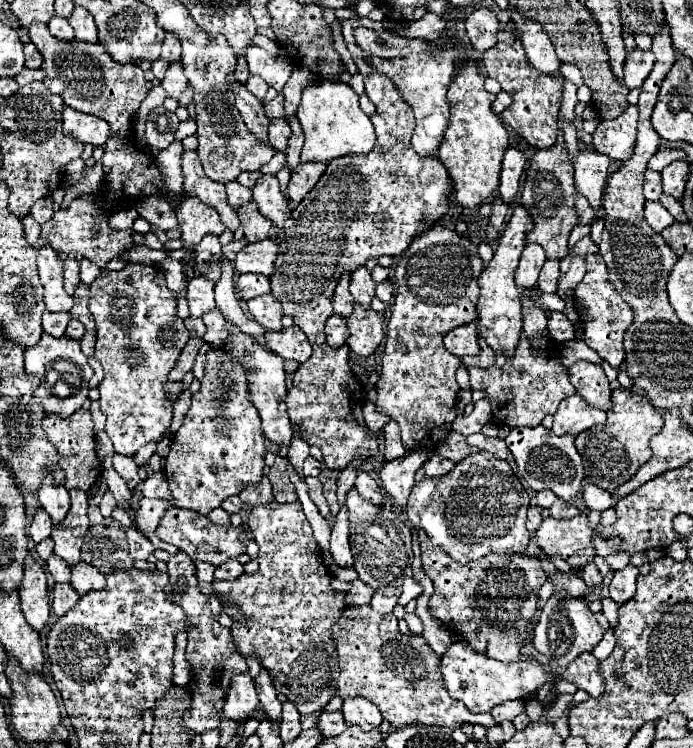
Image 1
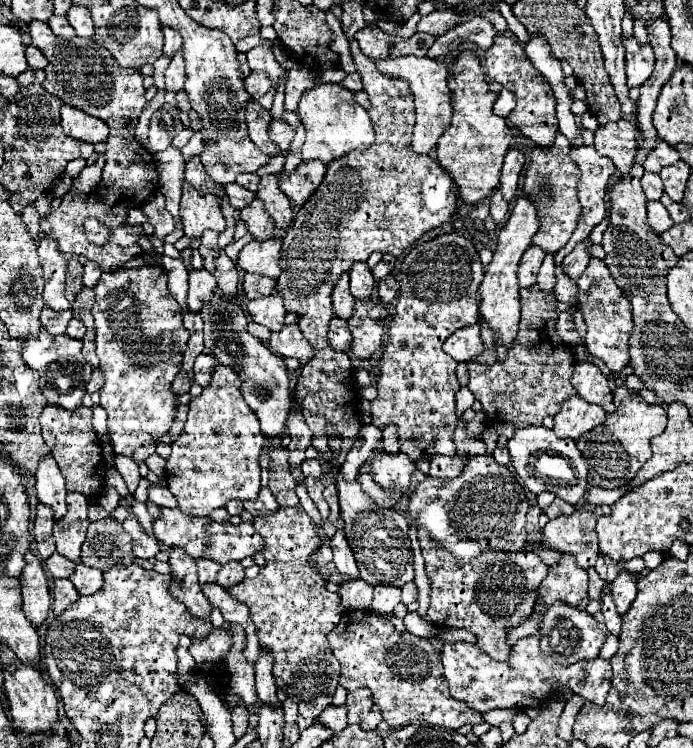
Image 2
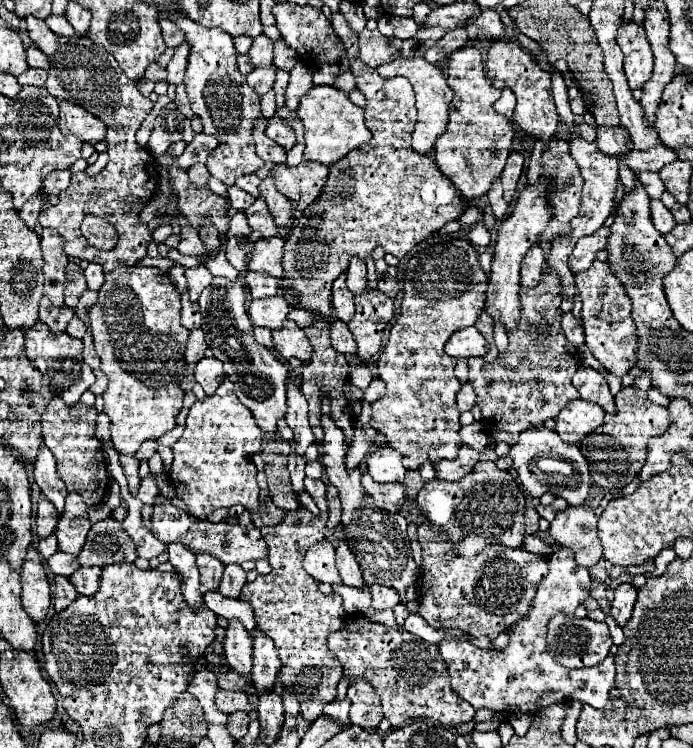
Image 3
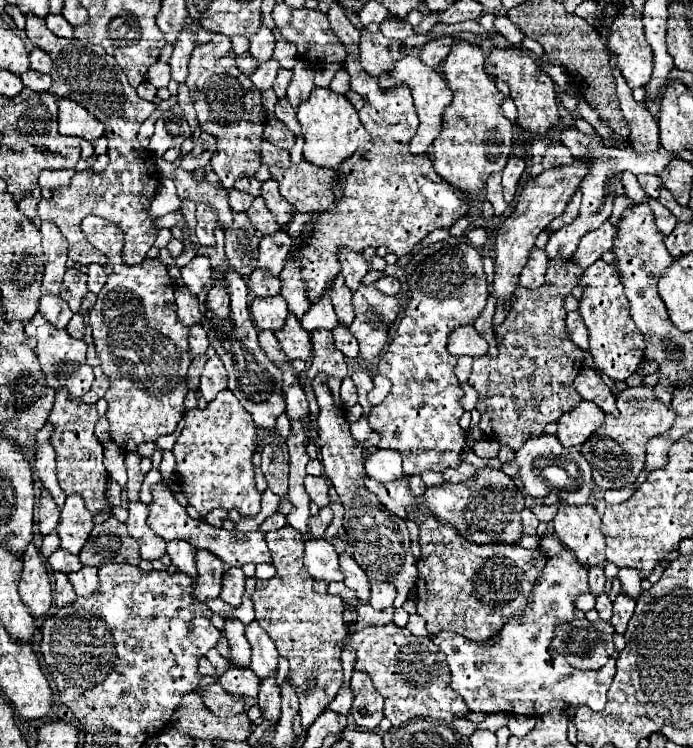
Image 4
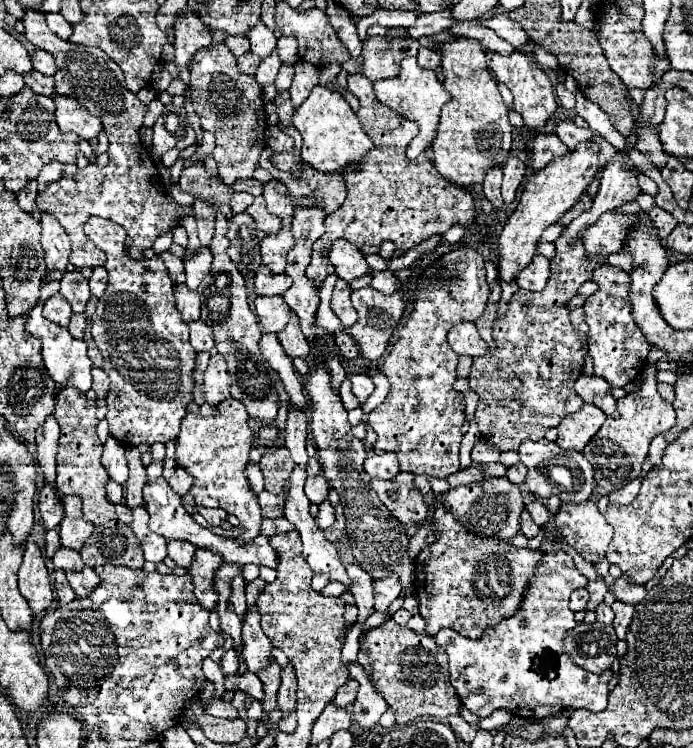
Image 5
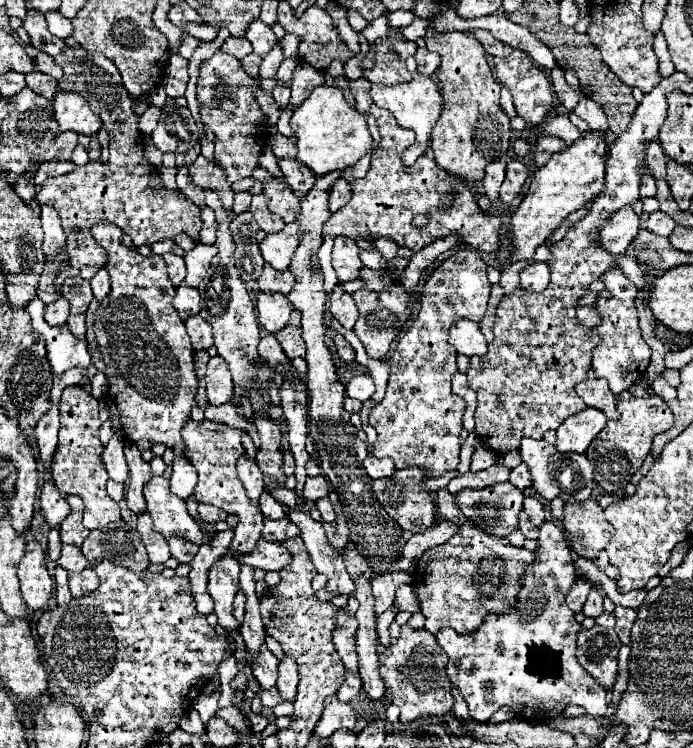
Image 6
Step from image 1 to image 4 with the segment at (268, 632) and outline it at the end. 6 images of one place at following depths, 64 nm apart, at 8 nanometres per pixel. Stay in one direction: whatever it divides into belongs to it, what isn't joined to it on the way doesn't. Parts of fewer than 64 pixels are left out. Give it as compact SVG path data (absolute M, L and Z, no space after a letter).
M322 508L316 516L310 516L310 528L306 534L296 532L290 524L280 530L266 532L264 536L272 552L276 576L270 580L256 580L256 588L252 592L258 624L270 634L280 656L290 662L286 680L292 684L292 688L296 688L304 732L326 710L342 686L340 648L336 644L348 632L348 626L342 620L344 602L340 596L318 596L312 588L312 576L302 566L306 538L324 538L324 530L330 520L332 510Z

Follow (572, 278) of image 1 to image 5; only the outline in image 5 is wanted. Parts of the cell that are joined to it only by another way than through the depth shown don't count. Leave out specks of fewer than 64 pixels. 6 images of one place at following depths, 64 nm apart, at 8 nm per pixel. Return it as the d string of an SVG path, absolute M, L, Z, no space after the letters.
M606 212L600 220L584 232L582 244L588 256L608 256L620 252L628 228L636 222L636 216L622 216L616 212Z

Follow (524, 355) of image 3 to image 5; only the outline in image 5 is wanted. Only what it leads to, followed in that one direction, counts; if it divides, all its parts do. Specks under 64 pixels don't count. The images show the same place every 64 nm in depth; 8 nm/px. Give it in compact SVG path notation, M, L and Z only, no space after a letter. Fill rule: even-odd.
M610 162L600 178L600 190L594 198L594 206L586 210L580 218L576 218L572 224L566 226L566 232L556 240L556 256L550 260L550 280L542 292L536 294L514 294L510 298L510 308L504 318L498 318L494 322L494 342L496 350L486 352L480 358L474 358L472 372L470 372L470 388L480 396L478 408L476 408L476 422L480 428L480 434L490 440L500 450L518 450L518 446L524 440L540 440L544 438L546 430L552 426L558 426L560 420L572 412L578 412L584 404L580 396L574 392L574 382L580 378L582 366L584 366L584 352L582 346L586 344L586 338L580 336L574 326L570 324L570 312L566 310L566 302L576 294L580 284L592 278L592 270L598 264L606 262L606 256L598 258L586 258L582 248L582 228L594 224L604 212L618 208L624 202L632 202L636 194L640 192L636 174L628 172L622 162ZM572 238L578 238L576 246L570 246Z

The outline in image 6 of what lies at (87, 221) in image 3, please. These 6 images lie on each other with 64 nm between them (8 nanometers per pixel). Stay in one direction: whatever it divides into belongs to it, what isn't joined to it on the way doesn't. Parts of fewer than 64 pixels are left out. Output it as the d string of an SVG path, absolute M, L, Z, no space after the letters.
M96 224L92 226L92 236L94 240L108 253L108 261L105 268L110 274L110 294L100 302L96 310L96 320L94 320L94 334L96 342L102 354L102 360L106 362L106 378L110 384L110 390L106 394L106 404L110 410L110 422L114 434L120 434L124 442L138 442L142 438L150 442L162 442L168 448L174 450L176 460L172 462L172 478L170 478L170 488L172 492L186 500L198 482L194 468L190 462L184 458L184 442L180 436L182 424L190 418L192 406L196 406L196 390L198 390L198 378L194 374L194 348L190 344L190 338L186 334L186 326L178 312L172 306L174 298L174 286L168 278L166 264L162 256L150 254L150 256L140 256L136 248L126 248L120 242L124 232L116 228L114 224Z

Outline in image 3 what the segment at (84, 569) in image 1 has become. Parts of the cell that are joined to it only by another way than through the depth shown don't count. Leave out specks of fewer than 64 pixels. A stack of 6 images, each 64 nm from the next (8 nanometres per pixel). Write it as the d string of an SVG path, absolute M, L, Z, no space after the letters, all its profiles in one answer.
M78 568L72 576L70 582L74 584L76 592L82 596L94 596L98 592L98 582L100 582L100 568Z

